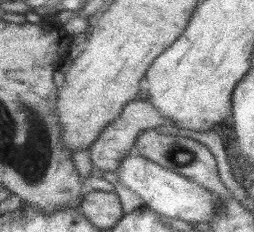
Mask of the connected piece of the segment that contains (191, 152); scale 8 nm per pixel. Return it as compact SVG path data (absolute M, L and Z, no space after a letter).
M150 128L142 131L137 137L134 150L146 159L195 181L219 198L232 197L231 191L226 189L220 180L220 176L218 176L218 166L216 166L214 155L206 145L198 142L198 140L184 136L166 135L158 133L156 128Z

